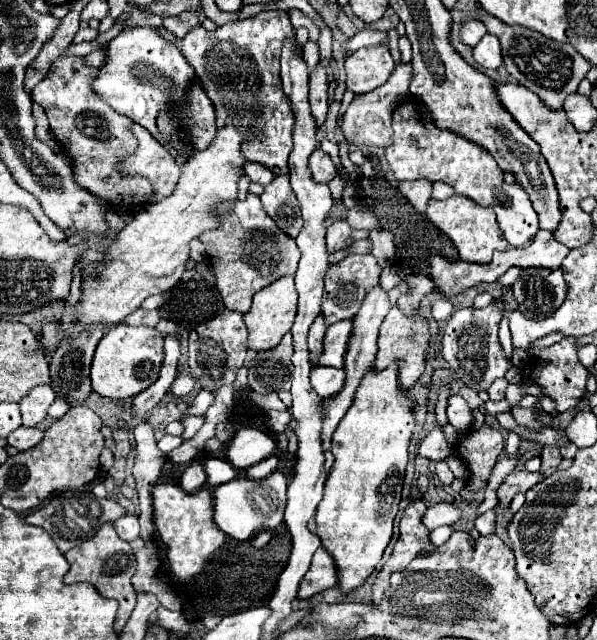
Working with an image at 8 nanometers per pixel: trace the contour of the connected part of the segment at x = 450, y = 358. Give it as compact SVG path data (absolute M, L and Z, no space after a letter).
M487 305L483 309L465 307L455 311L443 333L443 359L449 363L449 367L455 371L455 375L465 381L469 389L489 389L491 383L497 377L505 377L511 363L507 363L503 349L497 339L497 325L501 321L501 311L493 305Z

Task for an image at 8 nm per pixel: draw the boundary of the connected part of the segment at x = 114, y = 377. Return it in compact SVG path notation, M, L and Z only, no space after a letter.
M125 323L111 327L95 349L91 365L93 391L109 399L125 399L135 397L145 387L153 385L163 365L163 339L165 337L155 327L133 327Z

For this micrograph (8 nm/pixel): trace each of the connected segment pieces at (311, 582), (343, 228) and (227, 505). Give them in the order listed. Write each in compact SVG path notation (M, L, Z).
M319 547L313 555L309 573L305 573L305 577L301 579L299 597L309 599L309 597L333 587L335 583L337 583L337 565L333 563L333 557L323 547Z
M337 221L327 229L327 249L329 253L347 247L349 239L365 239L367 233L364 230L353 230L345 221Z
M279 471L271 473L267 479L261 481L251 479L249 485L247 485L247 477L237 477L229 483L223 483L213 491L215 523L221 531L225 531L237 541L247 541L261 531L275 531L283 523L285 491L287 487L283 487L283 473Z

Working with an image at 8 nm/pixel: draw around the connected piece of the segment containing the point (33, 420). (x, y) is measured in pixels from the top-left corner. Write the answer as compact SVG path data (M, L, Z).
M49 385L35 387L25 399L21 399L21 415L23 415L23 425L25 427L35 427L47 417L47 409L53 403L55 395Z

